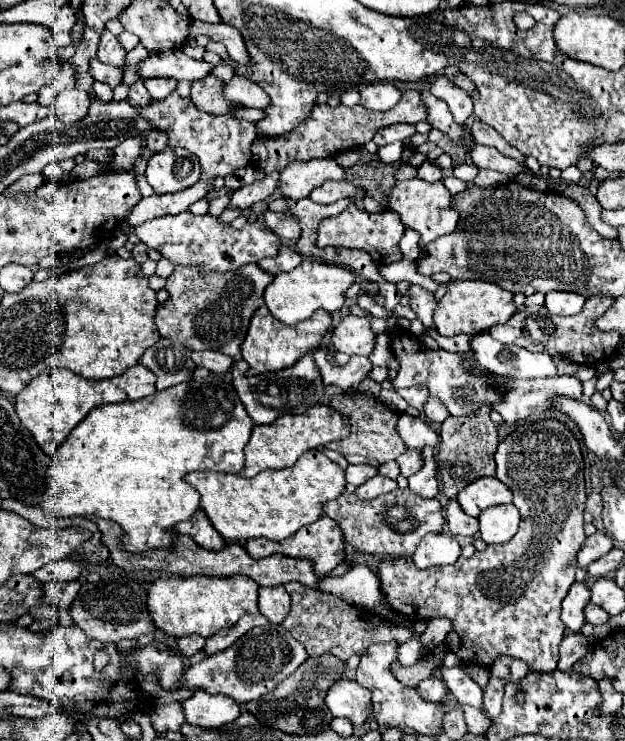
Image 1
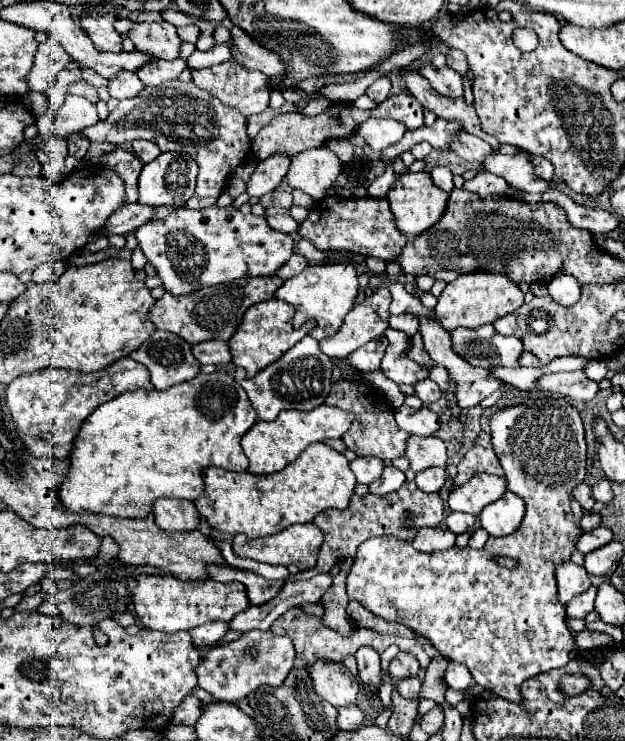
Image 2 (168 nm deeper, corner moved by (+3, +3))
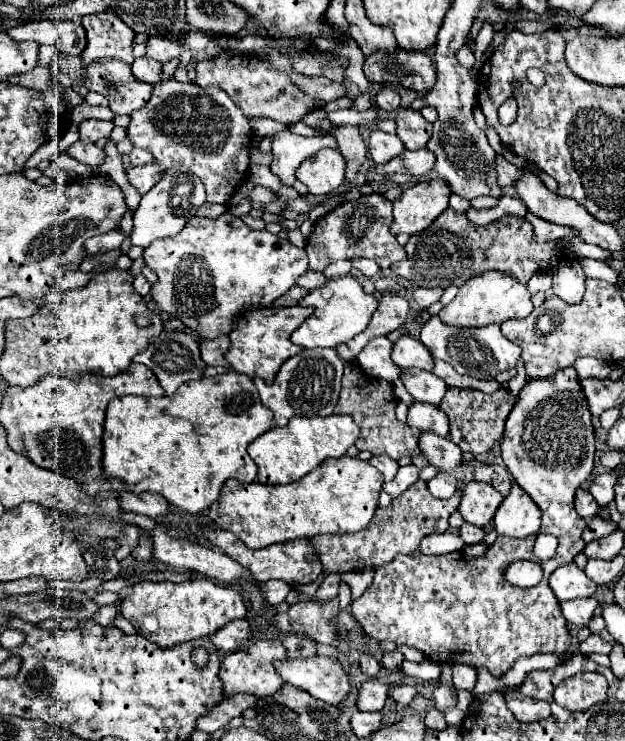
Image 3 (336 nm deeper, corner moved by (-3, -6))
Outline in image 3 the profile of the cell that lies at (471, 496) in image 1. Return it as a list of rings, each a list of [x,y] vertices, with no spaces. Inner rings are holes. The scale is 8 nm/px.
[[[470,482],[462,492],[462,502],[458,510],[466,522],[484,528],[492,522],[502,500],[502,494],[494,490],[492,484]]]

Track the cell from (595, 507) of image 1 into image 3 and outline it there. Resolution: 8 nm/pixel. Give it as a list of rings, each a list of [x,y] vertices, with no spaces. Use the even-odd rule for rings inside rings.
[[[578,488],[578,490],[576,490],[574,506],[576,506],[576,512],[578,512],[584,520],[594,518],[596,512],[598,512],[598,504],[596,504],[596,500],[594,500],[594,498],[588,494],[588,490],[584,490],[584,488]]]

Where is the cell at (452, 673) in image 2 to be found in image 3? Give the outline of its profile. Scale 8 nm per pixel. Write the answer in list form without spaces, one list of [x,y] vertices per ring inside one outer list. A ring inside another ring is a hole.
[[[454,664],[452,676],[454,676],[454,686],[456,686],[456,688],[472,690],[474,684],[476,684],[476,668],[472,668],[472,666]]]

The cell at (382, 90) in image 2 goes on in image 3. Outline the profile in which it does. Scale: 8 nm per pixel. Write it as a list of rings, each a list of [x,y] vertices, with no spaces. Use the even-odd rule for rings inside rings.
[[[386,86],[386,88],[382,88],[382,90],[378,92],[378,96],[376,96],[376,106],[378,106],[380,110],[386,110],[386,112],[398,110],[398,108],[400,108],[400,94],[398,94],[394,88]]]

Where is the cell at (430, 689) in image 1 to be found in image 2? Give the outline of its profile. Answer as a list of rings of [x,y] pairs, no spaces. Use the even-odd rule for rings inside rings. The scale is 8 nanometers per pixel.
[[[406,677],[396,681],[396,689],[400,691],[402,697],[412,699],[412,701],[420,701],[420,689],[422,689],[422,681],[418,677]]]

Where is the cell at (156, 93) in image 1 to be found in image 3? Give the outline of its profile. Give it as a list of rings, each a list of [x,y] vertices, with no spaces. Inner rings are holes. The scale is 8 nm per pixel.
[[[142,56],[142,58],[136,58],[132,62],[132,74],[142,80],[142,82],[148,82],[148,84],[156,84],[160,82],[160,72],[162,72],[162,64],[148,58],[148,56]]]

